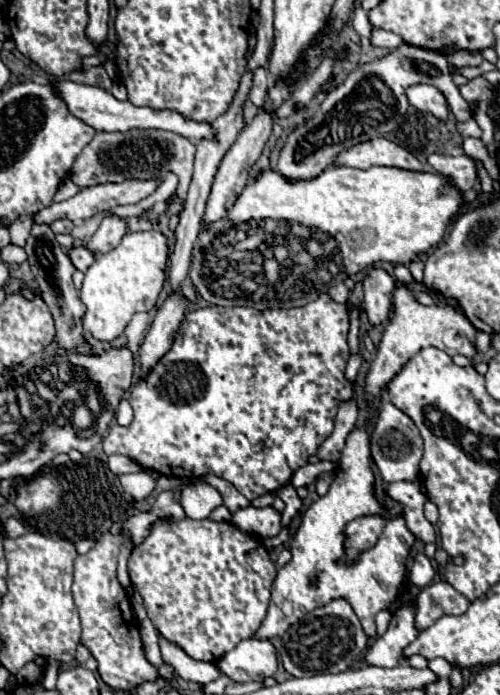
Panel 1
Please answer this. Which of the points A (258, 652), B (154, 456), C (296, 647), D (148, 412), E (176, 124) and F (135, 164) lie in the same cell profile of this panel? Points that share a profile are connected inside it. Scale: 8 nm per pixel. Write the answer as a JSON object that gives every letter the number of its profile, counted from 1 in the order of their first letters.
{"A":1,"B":2,"C":3,"D":2,"E":4,"F":5}

